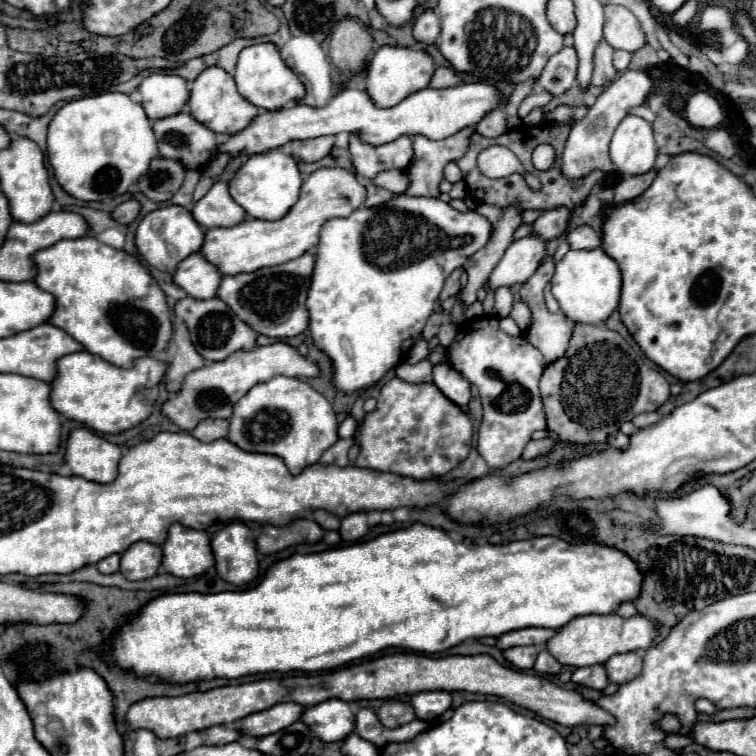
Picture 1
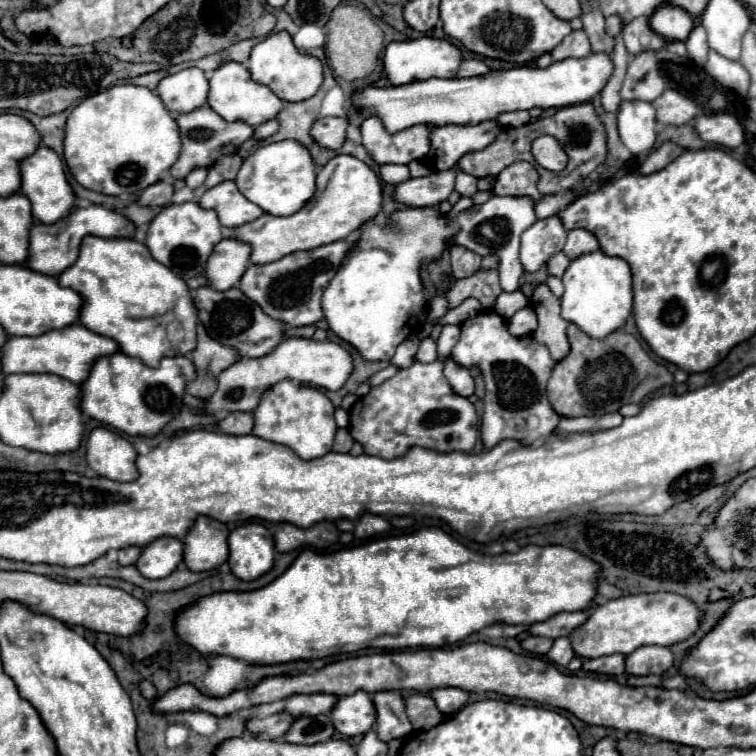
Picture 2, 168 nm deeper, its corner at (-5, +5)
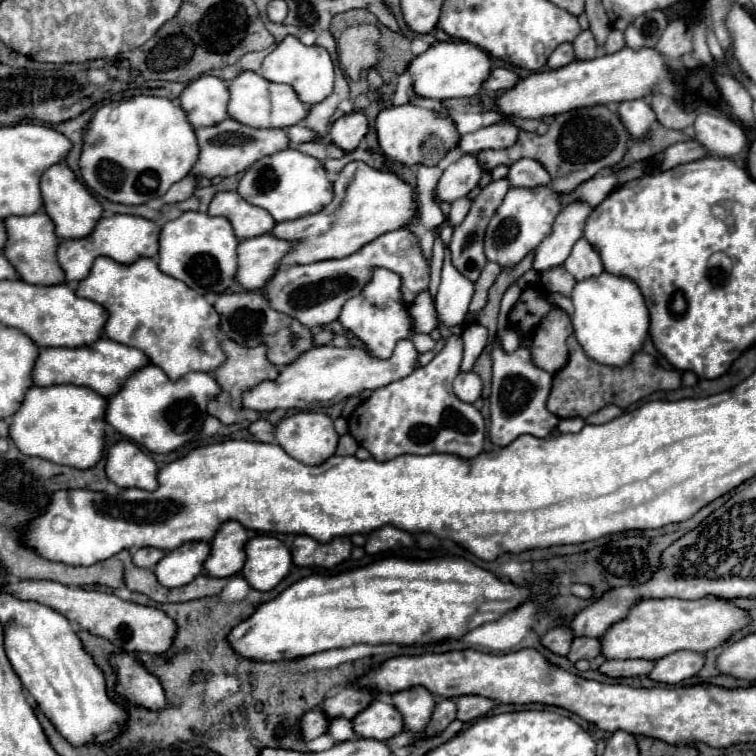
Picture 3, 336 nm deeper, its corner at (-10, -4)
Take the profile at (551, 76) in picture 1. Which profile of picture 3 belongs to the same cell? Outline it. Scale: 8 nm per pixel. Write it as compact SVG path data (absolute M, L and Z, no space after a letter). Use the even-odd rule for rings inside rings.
M582 31L574 41L572 41L572 47L574 47L574 55L576 59L594 59L598 55L598 47L594 43L594 37L590 31Z

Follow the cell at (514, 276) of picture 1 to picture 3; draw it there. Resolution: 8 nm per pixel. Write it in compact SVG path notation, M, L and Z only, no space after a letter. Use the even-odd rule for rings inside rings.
M582 203L566 205L566 209L560 211L560 215L554 219L552 233L534 249L534 271L544 273L552 267L564 265L574 243L582 237L582 225L590 211L592 209Z

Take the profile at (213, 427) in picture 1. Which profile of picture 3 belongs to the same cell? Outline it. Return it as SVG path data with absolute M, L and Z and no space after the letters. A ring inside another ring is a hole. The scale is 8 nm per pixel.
M258 419L254 421L250 427L248 427L250 435L256 439L256 441L262 441L262 443L272 443L274 441L274 427L266 421L266 419Z

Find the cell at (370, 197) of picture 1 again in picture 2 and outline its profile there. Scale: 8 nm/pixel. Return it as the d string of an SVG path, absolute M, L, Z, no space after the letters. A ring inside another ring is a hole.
M457 166L443 172L431 172L423 178L409 178L407 182L397 184L395 198L409 206L437 206L451 196L455 174Z

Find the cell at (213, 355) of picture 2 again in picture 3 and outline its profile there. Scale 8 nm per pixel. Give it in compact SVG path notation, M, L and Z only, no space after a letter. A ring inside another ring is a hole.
M222 339L222 351L224 351L224 355L226 355L226 361L212 371L214 379L216 379L218 385L220 385L220 393L208 403L206 411L208 411L208 415L220 419L224 425L230 425L230 423L240 421L238 415L236 415L236 413L242 409L240 395L242 395L246 389L254 387L256 383L260 383L260 381L264 381L264 379L274 379L274 377L278 375L278 369L266 361L266 349L262 349L262 345L250 349L250 347L234 345L234 341Z

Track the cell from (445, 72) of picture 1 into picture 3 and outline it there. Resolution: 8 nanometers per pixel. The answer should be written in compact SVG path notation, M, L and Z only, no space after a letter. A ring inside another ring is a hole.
M500 67L500 69L492 69L488 79L484 81L482 85L482 91L486 93L496 93L496 91L502 91L502 89L508 89L516 83L518 75L506 67Z

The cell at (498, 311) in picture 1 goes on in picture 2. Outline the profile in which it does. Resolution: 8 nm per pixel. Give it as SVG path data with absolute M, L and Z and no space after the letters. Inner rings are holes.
M493 196L489 202L461 212L455 220L447 220L431 208L395 212L391 216L391 226L377 226L375 220L369 220L353 236L357 246L347 254L323 294L325 320L329 328L355 346L365 360L389 362L395 348L411 334L409 322L425 322L429 302L423 294L421 266L441 256L445 238L481 256L495 254L499 258L501 288L505 292L515 292L523 274L519 238L523 230L535 222L535 202L529 196Z

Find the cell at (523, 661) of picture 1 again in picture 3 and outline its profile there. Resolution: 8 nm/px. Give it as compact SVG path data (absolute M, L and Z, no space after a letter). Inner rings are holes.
M560 625L550 629L544 637L542 637L542 645L552 651L554 655L566 655L570 649L570 641L572 641L572 633L568 629L568 625Z

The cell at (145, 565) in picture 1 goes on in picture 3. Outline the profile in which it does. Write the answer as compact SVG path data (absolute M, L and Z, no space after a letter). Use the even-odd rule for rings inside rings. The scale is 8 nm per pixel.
M202 541L184 543L178 549L168 551L154 567L154 575L164 587L182 587L190 583L202 571L202 557L206 557L206 545Z

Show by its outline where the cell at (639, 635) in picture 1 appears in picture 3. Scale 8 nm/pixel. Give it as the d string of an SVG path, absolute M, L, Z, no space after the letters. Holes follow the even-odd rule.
M704 597L698 601L686 599L644 599L630 607L628 615L600 637L602 655L606 659L648 659L666 657L676 651L704 653L722 645L734 631L742 629L748 617L742 609L732 607L720 599Z

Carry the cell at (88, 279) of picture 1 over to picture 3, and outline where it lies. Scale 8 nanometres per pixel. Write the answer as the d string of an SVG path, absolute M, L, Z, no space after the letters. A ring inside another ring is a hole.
M98 257L90 275L80 281L76 295L102 305L108 311L104 335L122 345L144 351L148 361L160 367L172 381L190 371L214 371L224 353L218 343L218 313L186 283L162 273L154 259L140 257L124 265L110 257Z

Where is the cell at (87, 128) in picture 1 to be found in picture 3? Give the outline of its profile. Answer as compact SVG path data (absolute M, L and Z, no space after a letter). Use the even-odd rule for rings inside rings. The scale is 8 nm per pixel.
M138 95L106 103L94 113L94 117L86 127L78 165L84 183L96 195L114 203L140 205L150 199L162 197L174 183L184 179L190 173L196 159L198 159L198 141L194 137L194 127L186 121L186 113L182 113L182 107L164 97Z

